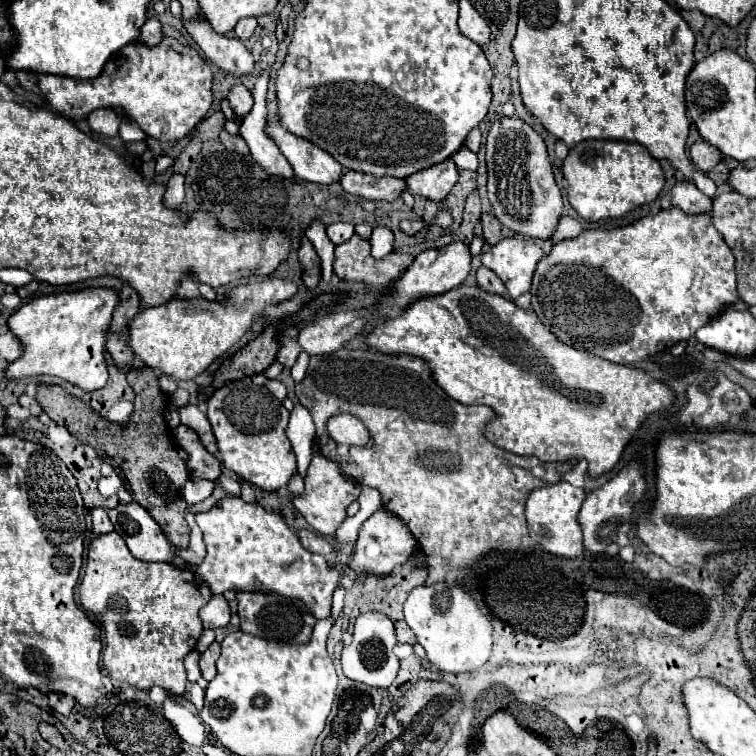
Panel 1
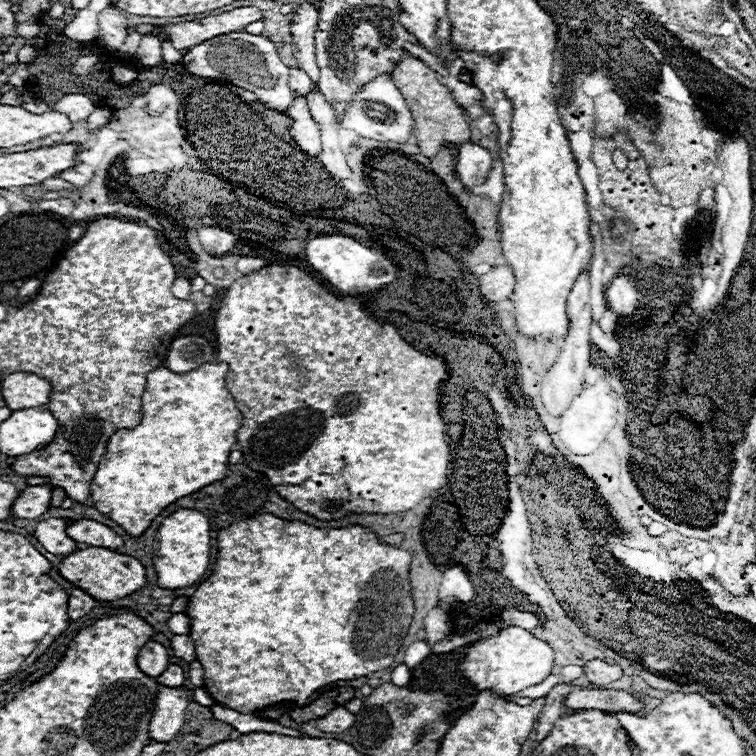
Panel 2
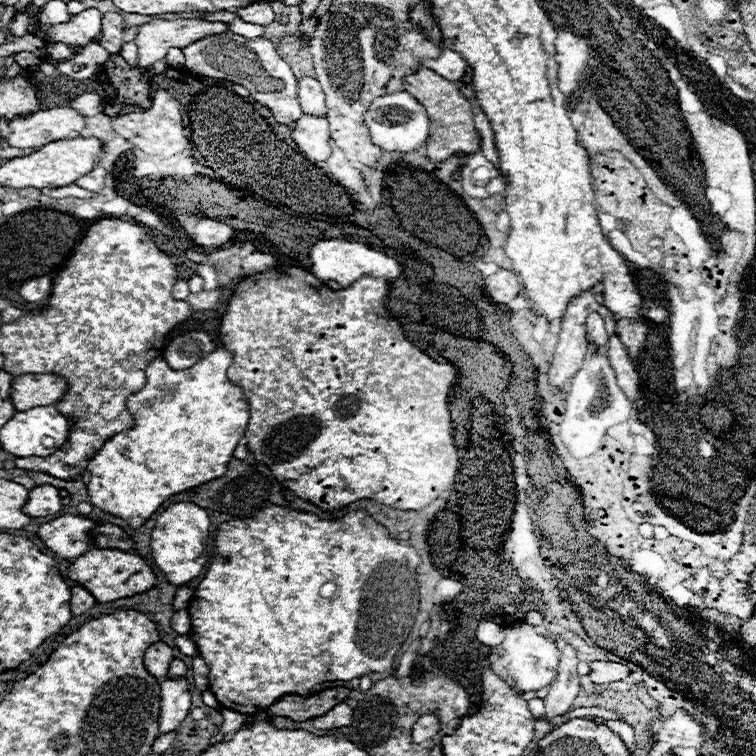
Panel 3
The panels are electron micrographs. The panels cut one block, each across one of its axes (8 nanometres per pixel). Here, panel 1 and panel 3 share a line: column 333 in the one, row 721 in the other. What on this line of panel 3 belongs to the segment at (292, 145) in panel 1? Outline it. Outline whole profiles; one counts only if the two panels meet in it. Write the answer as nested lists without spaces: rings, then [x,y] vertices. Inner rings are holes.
[[[162,678],[160,680],[160,716],[158,716],[160,734],[176,732],[190,712],[190,704],[192,704],[192,696],[184,678],[180,680]]]

